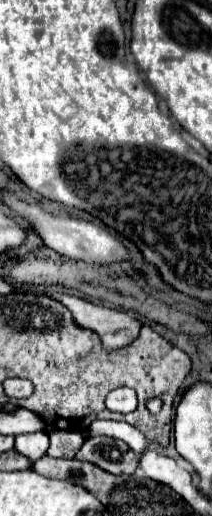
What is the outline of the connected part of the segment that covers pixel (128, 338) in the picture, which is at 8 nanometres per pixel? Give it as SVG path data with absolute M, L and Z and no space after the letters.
M63 295L61 303L73 311L73 317L81 327L99 333L107 351L129 347L129 343L133 343L141 331L141 323L127 311L93 305L73 295Z

